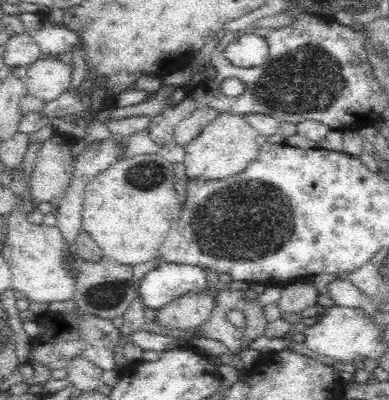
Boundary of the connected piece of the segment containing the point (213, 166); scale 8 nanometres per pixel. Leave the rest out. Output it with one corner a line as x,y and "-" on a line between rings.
228,113
218,114
207,127
202,129
200,136
185,149
183,164
190,179
222,179
229,175
236,175
257,158
260,147
266,143
266,136
259,135
245,119
244,116

